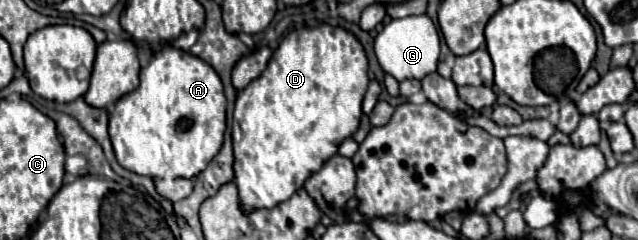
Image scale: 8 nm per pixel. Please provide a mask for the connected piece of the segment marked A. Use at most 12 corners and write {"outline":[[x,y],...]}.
{"outline":[[162,46],[110,114],[122,168],[198,176],[220,152],[216,70]]}

